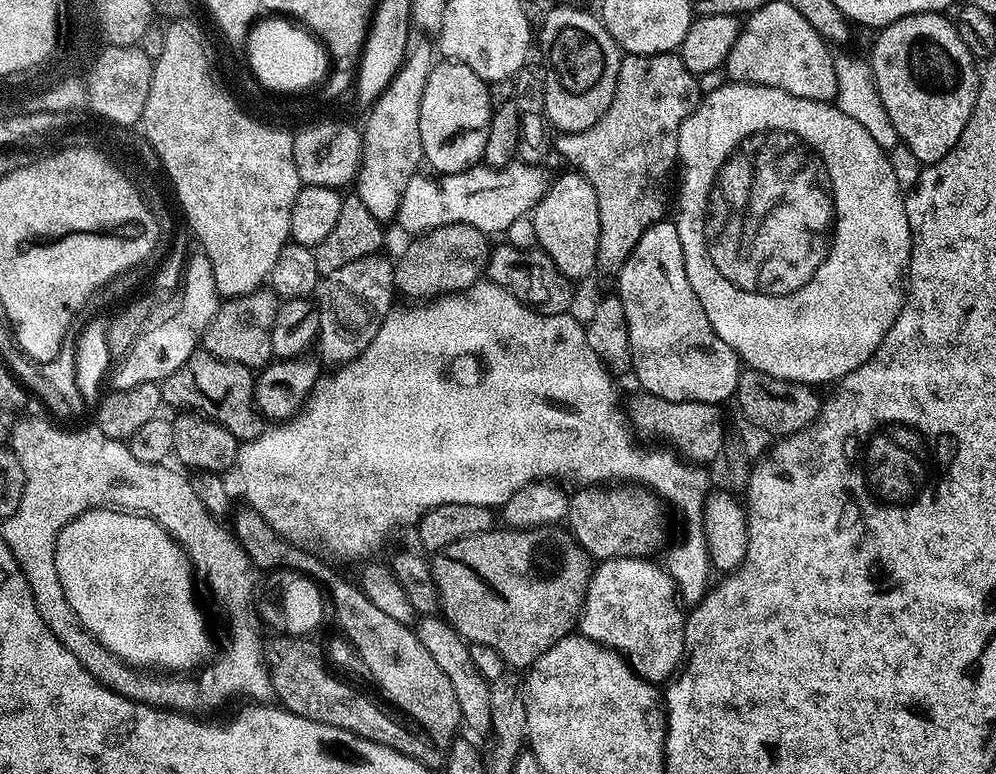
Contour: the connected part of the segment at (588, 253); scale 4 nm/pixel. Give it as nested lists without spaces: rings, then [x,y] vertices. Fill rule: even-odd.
[[[575,170],[565,171],[565,176],[553,179],[542,194],[539,202],[532,207],[531,218],[534,222],[534,234],[539,247],[558,266],[563,276],[573,282],[579,282],[583,276],[597,271],[598,258],[598,198],[586,182],[586,178]]]

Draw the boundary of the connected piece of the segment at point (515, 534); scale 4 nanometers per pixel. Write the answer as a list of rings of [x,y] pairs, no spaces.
[[[547,527],[503,531],[479,532],[470,538],[450,542],[450,546],[446,546],[431,557],[432,577],[436,583],[436,592],[440,595],[439,611],[455,632],[463,636],[469,644],[481,644],[482,646],[490,646],[490,650],[496,650],[509,669],[521,668],[521,670],[527,670],[532,667],[532,663],[538,657],[546,654],[546,650],[550,650],[550,646],[557,644],[559,640],[569,635],[577,627],[584,607],[584,596],[588,592],[588,582],[591,580],[594,571],[594,564],[588,553],[581,550],[580,545],[572,539],[567,531],[556,532],[560,530],[549,530]]]

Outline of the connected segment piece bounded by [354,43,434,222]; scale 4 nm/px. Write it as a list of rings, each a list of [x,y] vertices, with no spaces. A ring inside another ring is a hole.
[[[413,43],[407,51],[404,63],[393,80],[386,86],[384,93],[371,105],[372,113],[368,116],[368,121],[362,124],[362,135],[364,138],[364,154],[360,159],[360,173],[354,182],[354,192],[366,202],[366,208],[374,214],[374,218],[381,222],[391,221],[402,202],[402,194],[406,190],[406,182],[410,182],[412,176],[417,175],[419,164],[424,160],[422,150],[422,138],[418,130],[418,114],[422,110],[422,90],[426,90],[426,78],[430,78],[430,70],[434,63],[434,48],[428,44]]]

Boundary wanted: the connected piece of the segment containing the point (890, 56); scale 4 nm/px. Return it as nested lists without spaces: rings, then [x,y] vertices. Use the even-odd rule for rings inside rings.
[[[938,12],[910,14],[879,29],[877,36],[880,37],[872,48],[870,67],[882,98],[882,106],[886,106],[886,114],[890,114],[894,130],[898,130],[900,143],[914,153],[914,158],[918,158],[924,166],[938,162],[956,145],[958,138],[962,138],[962,130],[966,130],[966,122],[970,122],[980,89],[978,61],[970,54],[970,50],[966,50],[966,42],[958,38],[955,23],[947,15]]]

